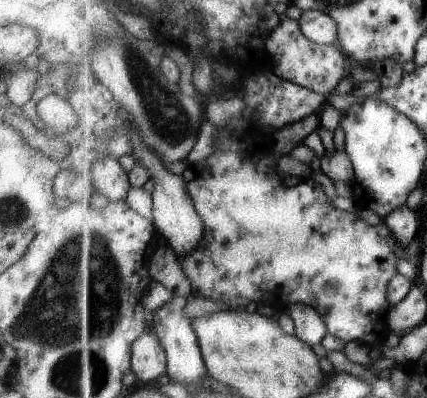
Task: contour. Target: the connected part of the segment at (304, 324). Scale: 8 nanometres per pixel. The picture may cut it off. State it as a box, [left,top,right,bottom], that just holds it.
[290,304,329,344]

